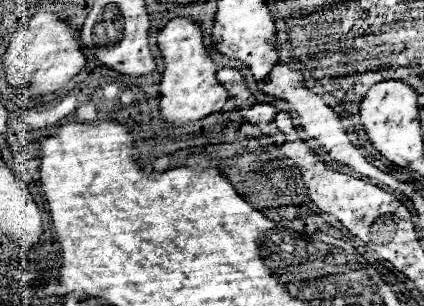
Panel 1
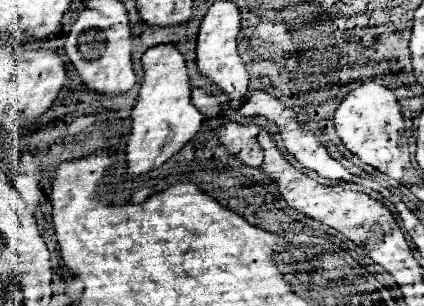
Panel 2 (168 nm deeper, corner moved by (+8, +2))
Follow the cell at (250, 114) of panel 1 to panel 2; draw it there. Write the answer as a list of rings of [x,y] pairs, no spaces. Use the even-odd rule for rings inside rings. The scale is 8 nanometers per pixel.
[[[226,121],[226,125],[222,125],[218,129],[220,135],[220,145],[224,145],[228,149],[228,155],[238,157],[240,163],[248,165],[248,167],[260,167],[262,165],[262,157],[264,151],[260,149],[256,137],[258,137],[260,127],[250,121],[250,123],[236,123],[236,121]]]

